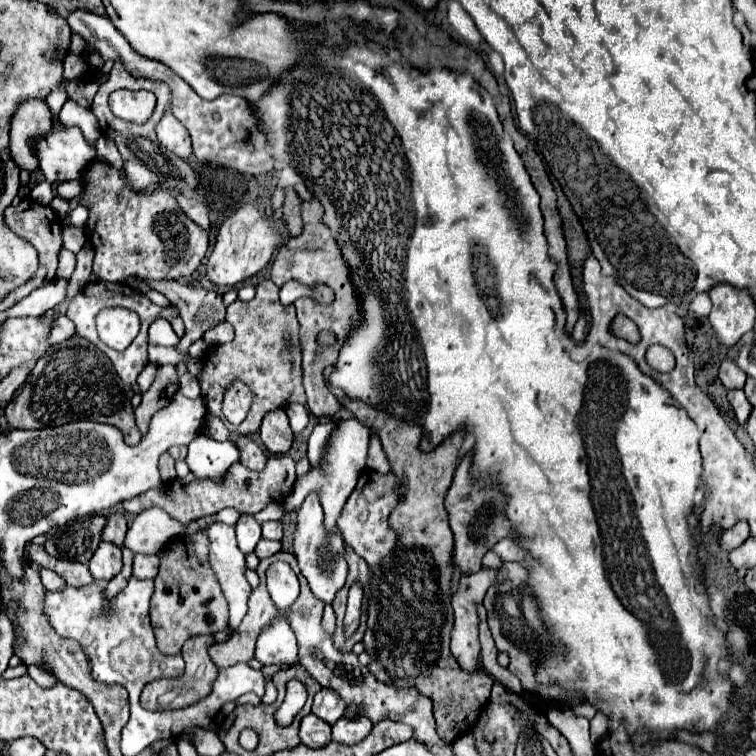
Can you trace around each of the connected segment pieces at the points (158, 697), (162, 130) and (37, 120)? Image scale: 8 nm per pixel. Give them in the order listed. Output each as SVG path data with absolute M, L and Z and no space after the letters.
M195 636L193 640L187 640L181 654L185 660L185 672L179 678L159 678L149 682L143 688L141 694L141 704L147 710L171 710L171 708L187 708L199 700L203 700L205 696L211 694L211 686L217 680L217 668L215 664L209 660L207 654L207 646L213 644L213 636Z
M167 110L163 114L163 118L157 122L155 126L157 138L159 142L169 148L171 152L175 152L177 156L186 160L191 156L191 140L189 140L189 132L185 132L185 126Z
M25 100L17 106L11 118L11 156L19 168L35 170L37 158L33 156L33 136L43 136L53 126L53 116L45 100Z

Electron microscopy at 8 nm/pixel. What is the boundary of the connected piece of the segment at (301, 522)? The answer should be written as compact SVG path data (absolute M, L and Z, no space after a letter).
M311 492L305 502L297 510L297 532L295 532L295 544L293 554L299 560L301 574L309 580L309 586L313 594L327 602L333 602L335 592L345 584L347 578L347 564L343 558L343 540L341 536L325 536L323 530L323 508L319 500L319 492Z

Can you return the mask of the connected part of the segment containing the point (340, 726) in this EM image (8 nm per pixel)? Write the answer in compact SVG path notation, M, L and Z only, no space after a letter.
M357 716L353 720L341 718L333 726L333 740L339 744L359 744L369 736L371 728L373 728L373 722L367 720L365 716Z

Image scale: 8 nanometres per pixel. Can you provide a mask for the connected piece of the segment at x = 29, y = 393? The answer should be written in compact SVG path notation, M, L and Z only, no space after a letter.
M79 334L55 344L41 356L21 388L15 390L13 400L5 408L5 418L15 430L39 430L63 426L75 420L91 420L117 426L127 444L139 444L141 432L135 424L133 408L123 392L111 360L89 340Z

